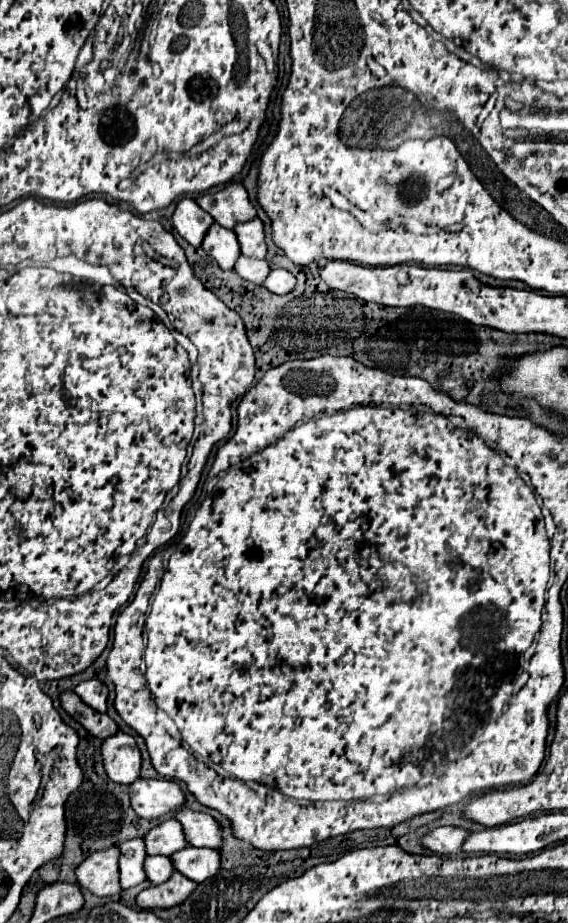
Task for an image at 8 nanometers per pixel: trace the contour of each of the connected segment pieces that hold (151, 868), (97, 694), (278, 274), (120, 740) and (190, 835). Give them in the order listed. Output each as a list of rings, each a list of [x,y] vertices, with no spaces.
[[[147,856],[143,862],[143,870],[147,872],[147,880],[153,884],[163,884],[173,874],[173,864],[167,856]]]
[[[85,680],[81,684],[75,686],[73,690],[87,706],[91,706],[97,712],[105,712],[107,710],[107,686],[99,680]]]
[[[271,270],[267,276],[267,282],[263,286],[273,294],[287,294],[295,286],[295,278],[287,270]]]
[[[117,732],[103,740],[101,756],[107,776],[119,784],[133,784],[139,778],[141,768],[141,752],[133,740],[133,736],[125,732]]]
[[[177,810],[175,820],[181,822],[183,834],[187,836],[187,844],[199,848],[219,848],[221,828],[209,814],[193,810]]]

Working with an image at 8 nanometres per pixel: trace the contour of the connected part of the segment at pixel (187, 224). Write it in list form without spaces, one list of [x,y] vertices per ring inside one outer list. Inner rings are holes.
[[[181,198],[173,212],[173,226],[191,246],[199,248],[207,228],[213,224],[213,218],[203,212],[193,198]]]

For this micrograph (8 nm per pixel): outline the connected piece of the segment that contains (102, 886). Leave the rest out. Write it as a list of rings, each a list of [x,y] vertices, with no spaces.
[[[111,846],[93,852],[75,868],[77,884],[95,896],[115,896],[119,888],[119,848]]]

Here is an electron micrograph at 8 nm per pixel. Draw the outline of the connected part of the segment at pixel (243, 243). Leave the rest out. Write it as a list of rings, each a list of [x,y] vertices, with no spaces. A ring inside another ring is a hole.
[[[259,218],[237,224],[233,228],[233,232],[237,234],[239,246],[241,246],[241,254],[251,256],[251,258],[265,258],[267,254],[267,246],[265,246],[265,234],[263,234],[263,222]]]

